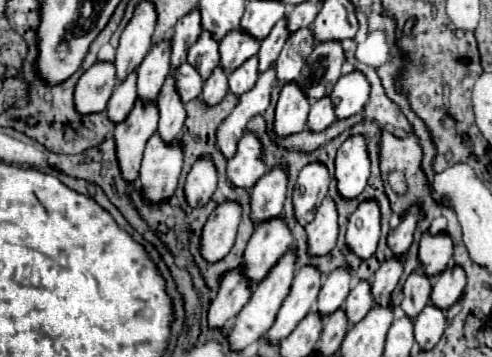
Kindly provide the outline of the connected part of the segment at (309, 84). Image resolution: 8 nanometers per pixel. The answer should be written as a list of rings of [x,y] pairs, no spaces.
[[[338,41],[318,43],[310,53],[308,61],[304,63],[296,83],[310,101],[328,97],[340,77],[342,63],[344,63],[344,49],[340,47]]]

